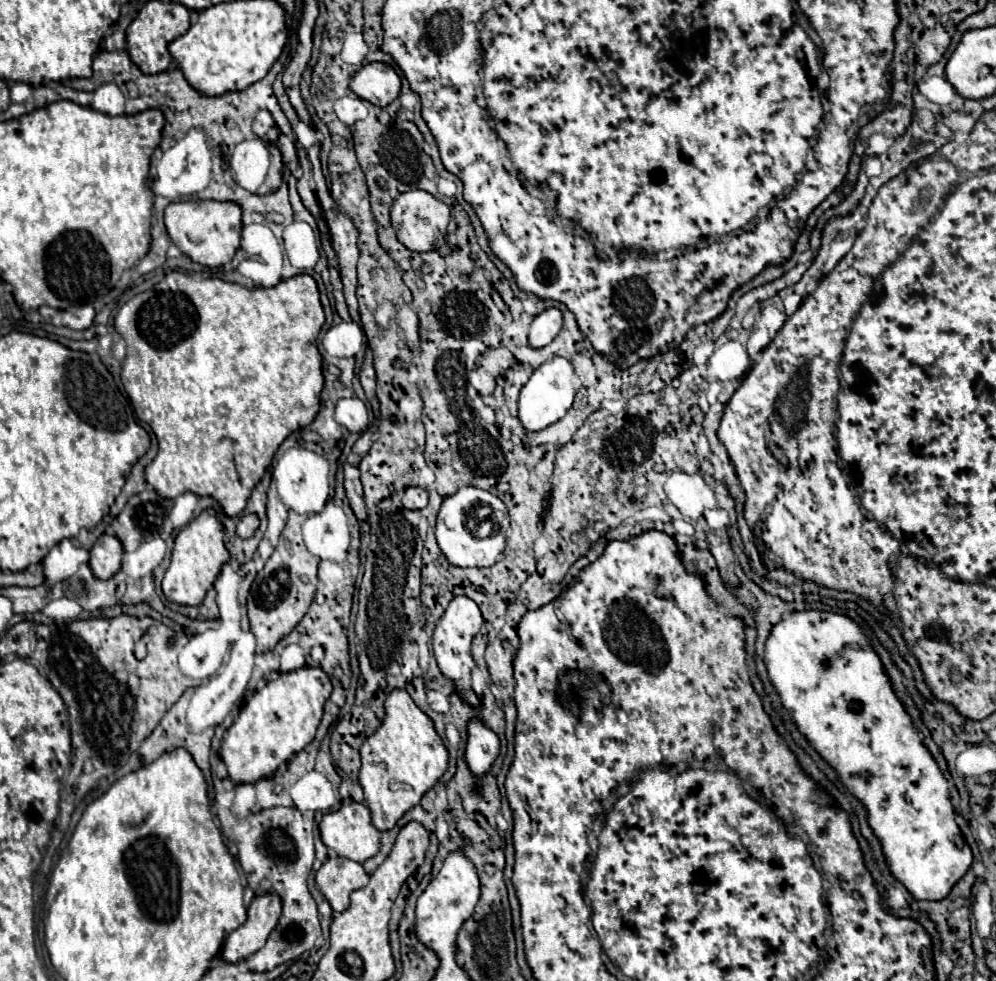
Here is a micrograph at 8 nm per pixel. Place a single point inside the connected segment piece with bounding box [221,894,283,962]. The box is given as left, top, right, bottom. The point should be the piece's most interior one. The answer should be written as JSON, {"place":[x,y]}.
{"place":[263,913]}

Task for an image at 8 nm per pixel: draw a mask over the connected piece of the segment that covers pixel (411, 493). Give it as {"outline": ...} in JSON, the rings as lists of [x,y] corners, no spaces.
{"outline":[[[407,488],[405,490],[405,496],[403,496],[403,506],[409,508],[409,510],[421,510],[427,506],[427,492],[423,488]]]}

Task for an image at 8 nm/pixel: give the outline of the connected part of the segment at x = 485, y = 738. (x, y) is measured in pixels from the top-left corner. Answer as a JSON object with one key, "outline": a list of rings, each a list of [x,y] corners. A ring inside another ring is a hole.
{"outline":[[[471,718],[467,722],[467,748],[465,760],[475,778],[481,778],[489,772],[491,764],[499,754],[499,738],[487,728],[479,718]]]}

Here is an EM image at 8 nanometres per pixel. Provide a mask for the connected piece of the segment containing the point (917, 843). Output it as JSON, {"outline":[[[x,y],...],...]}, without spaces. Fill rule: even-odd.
{"outline":[[[791,612],[775,624],[767,638],[765,666],[801,734],[807,736],[811,746],[837,770],[841,782],[865,804],[869,826],[881,840],[893,876],[917,900],[943,900],[969,870],[973,854],[955,822],[947,780],[893,692],[891,680],[863,628],[849,616],[835,612]]]}

